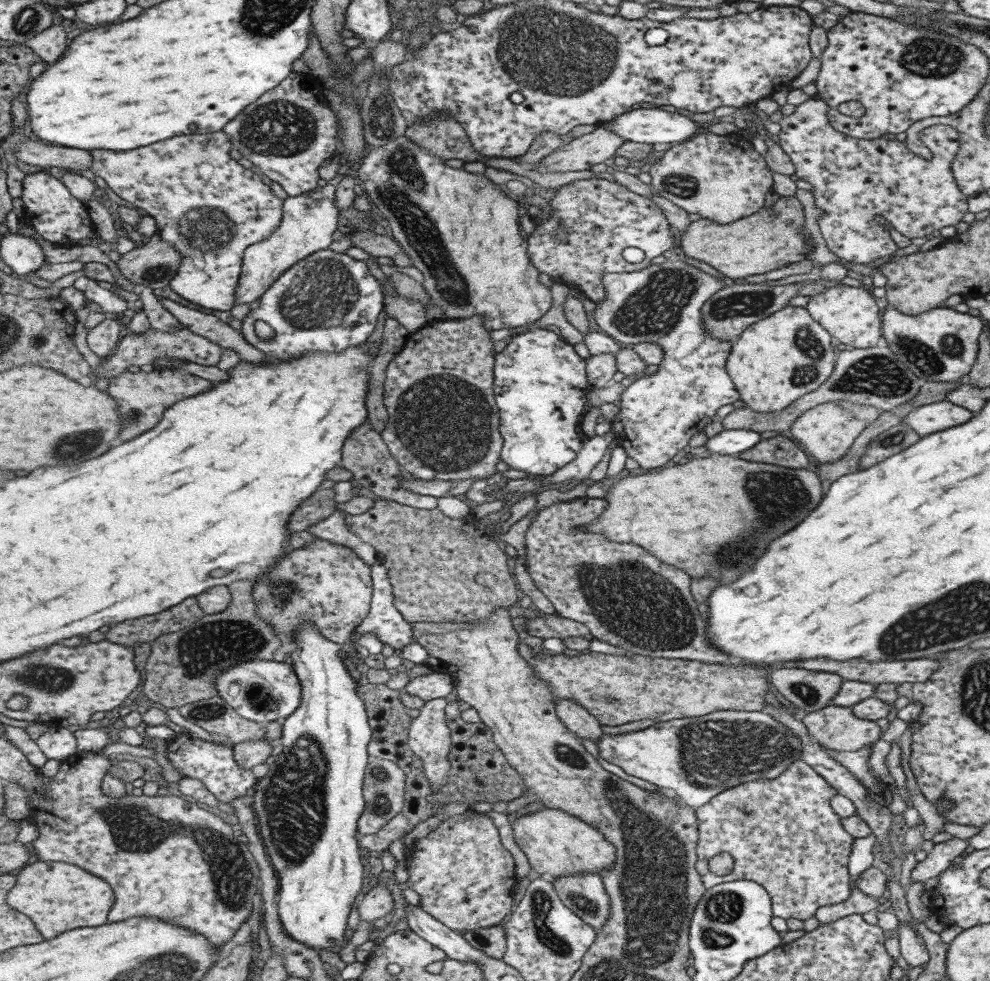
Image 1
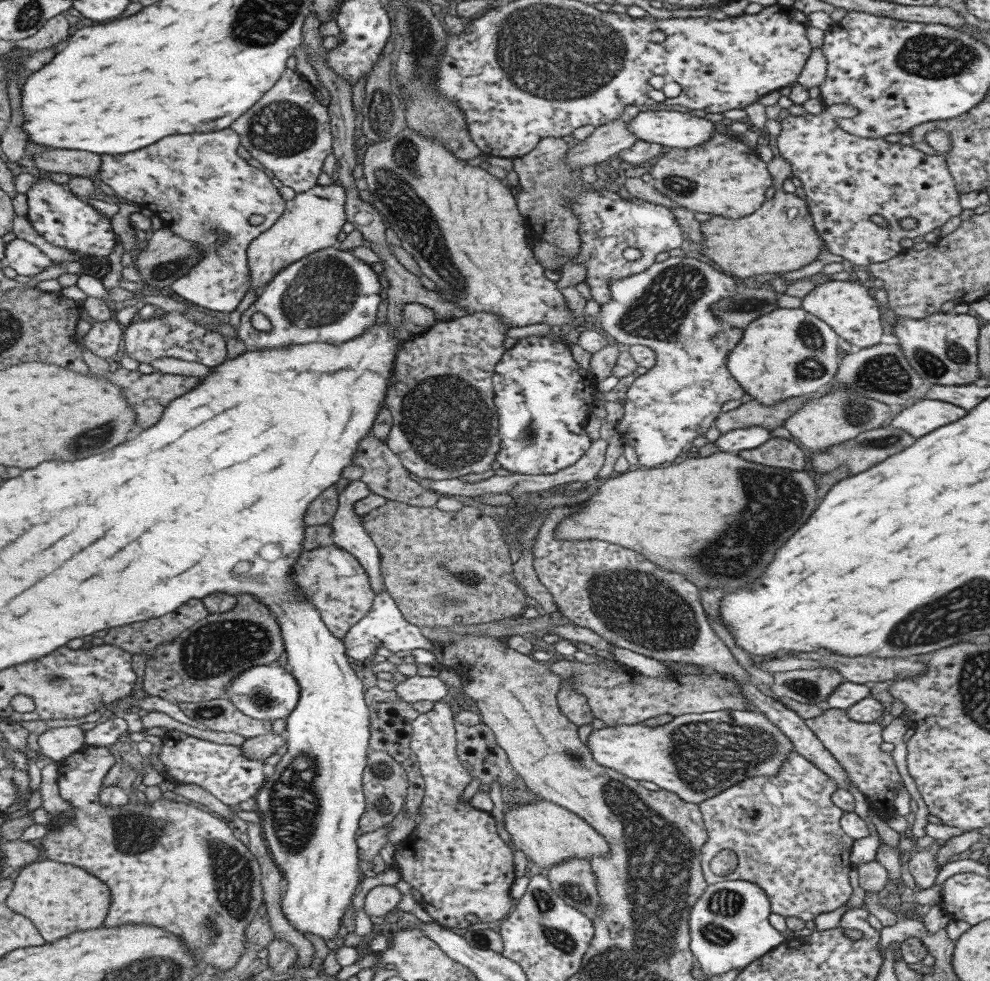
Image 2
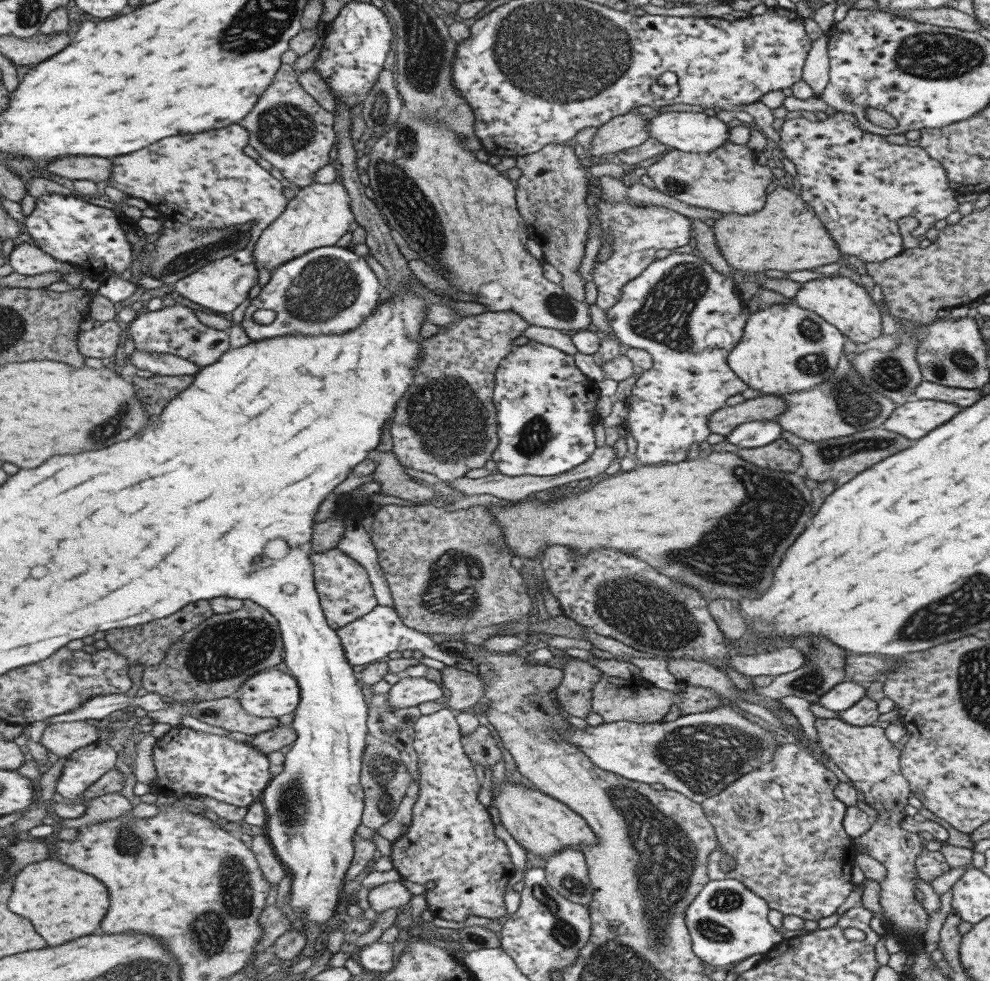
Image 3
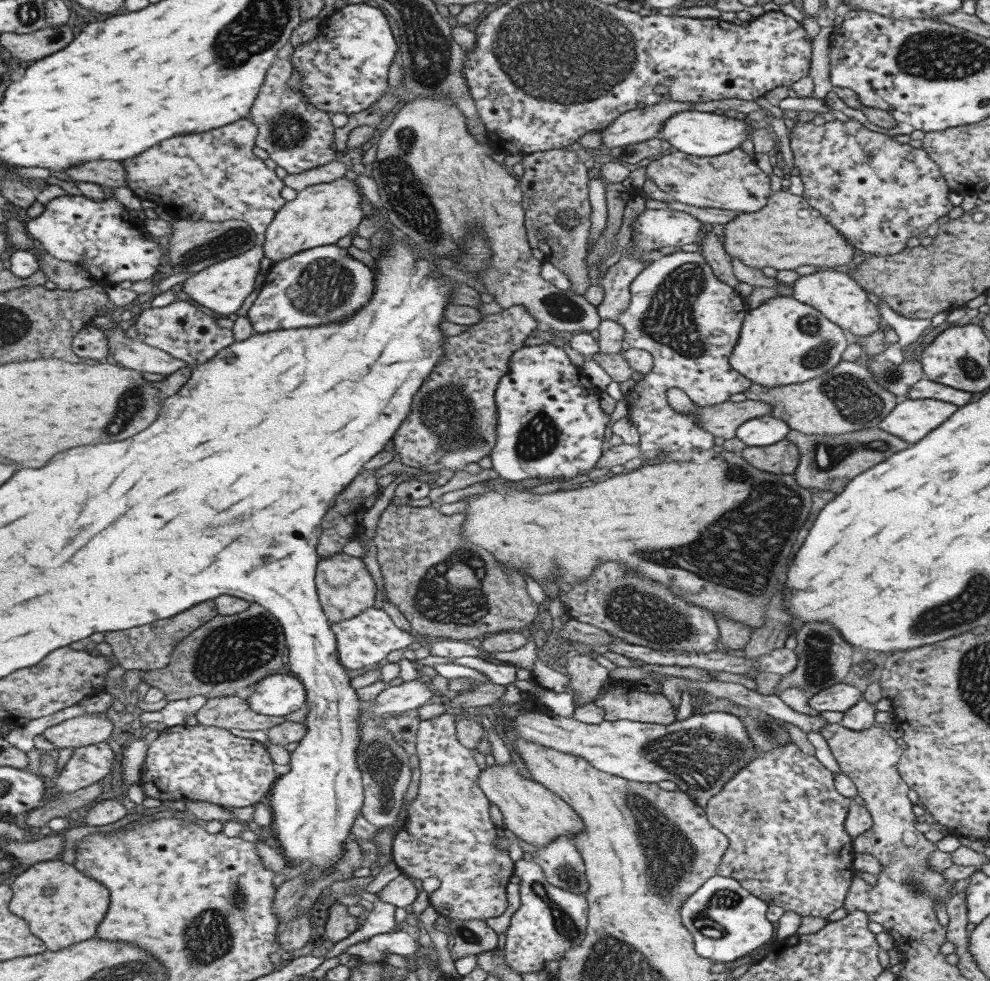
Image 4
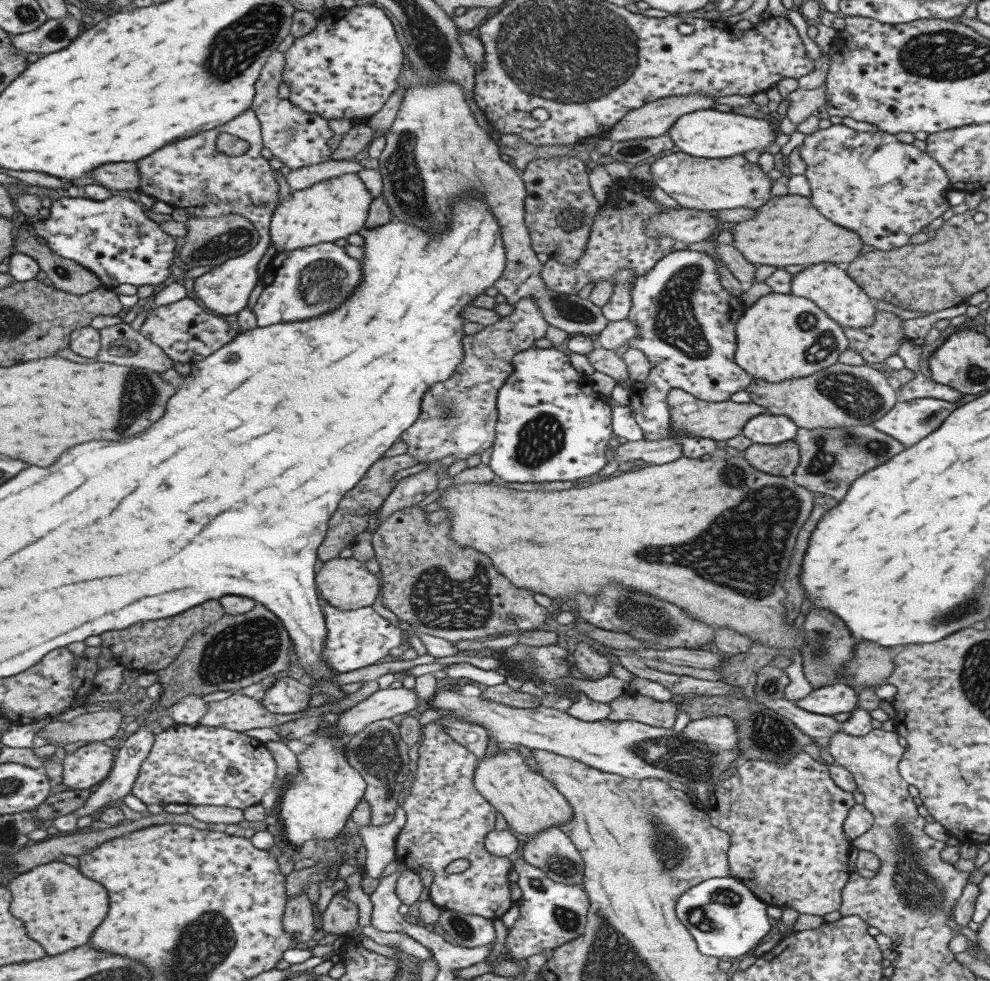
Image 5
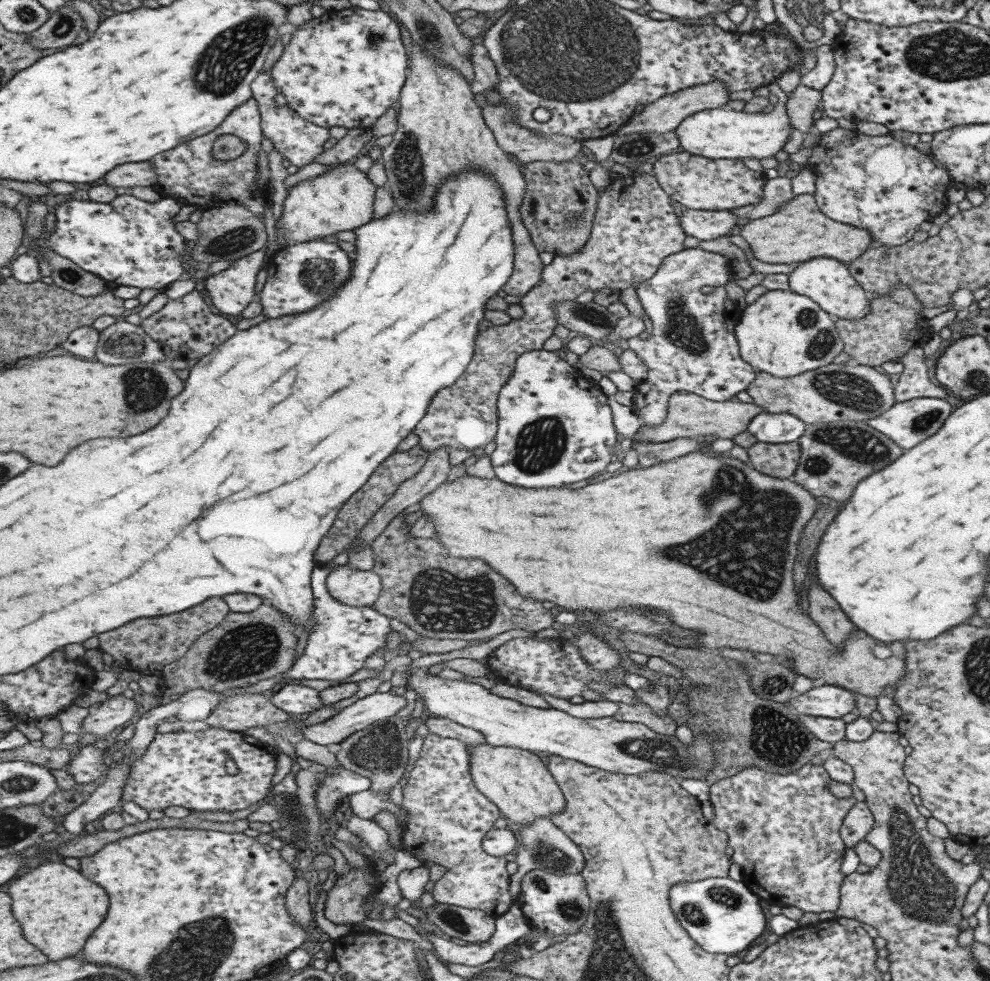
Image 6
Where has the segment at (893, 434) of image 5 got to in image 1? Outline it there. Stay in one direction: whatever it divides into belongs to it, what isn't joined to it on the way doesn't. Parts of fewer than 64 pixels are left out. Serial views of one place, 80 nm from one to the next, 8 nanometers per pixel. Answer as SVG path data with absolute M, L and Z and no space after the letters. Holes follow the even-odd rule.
M947 400L923 404L908 412L901 424L907 425L920 437L967 422L974 413Z

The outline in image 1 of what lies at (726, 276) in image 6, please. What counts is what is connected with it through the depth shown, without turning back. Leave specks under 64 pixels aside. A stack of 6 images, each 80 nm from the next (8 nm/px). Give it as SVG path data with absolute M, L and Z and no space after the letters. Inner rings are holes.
M679 260L674 262L663 262L663 264L649 265L641 270L635 270L633 272L623 272L623 273L607 273L602 276L602 288L604 289L604 299L597 301L595 303L595 309L593 310L593 320L597 323L603 333L609 336L617 343L626 343L628 346L635 345L637 343L655 343L658 344L663 351L663 356L661 362L658 364L659 368L655 373L651 375L643 375L633 381L625 390L620 394L618 415L610 421L610 430L614 434L614 440L617 442L618 446L623 448L626 456L632 458L634 462L637 462L638 468L649 470L657 470L658 467L664 467L673 463L678 457L681 451L687 449L687 441L693 434L697 432L703 432L703 428L707 426L710 422L717 419L715 416L715 410L720 406L725 406L725 404L731 404L738 399L738 394L736 388L733 386L729 375L726 373L724 364L727 355L730 351L731 341L717 342L714 338L709 337L709 333L705 331L705 327L701 325L700 319L700 306L714 293L717 289L723 288L723 283L711 275L703 273L693 266L688 266Z

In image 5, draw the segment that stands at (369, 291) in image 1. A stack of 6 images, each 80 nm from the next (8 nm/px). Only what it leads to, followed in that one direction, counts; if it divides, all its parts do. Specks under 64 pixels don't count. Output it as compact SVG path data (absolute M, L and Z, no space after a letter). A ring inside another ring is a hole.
M321 242L313 246L304 246L293 251L272 254L267 258L261 270L263 289L252 307L257 327L279 323L297 323L314 316L321 316L337 308L361 282L361 264L349 258L342 247L333 242Z

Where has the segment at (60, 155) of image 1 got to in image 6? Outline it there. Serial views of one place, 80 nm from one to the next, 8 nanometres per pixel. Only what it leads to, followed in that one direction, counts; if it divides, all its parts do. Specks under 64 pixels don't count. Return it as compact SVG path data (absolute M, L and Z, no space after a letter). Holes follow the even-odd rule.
M131 162L121 164L105 174L105 184L120 191L128 191L133 187L156 187L157 173L149 162Z

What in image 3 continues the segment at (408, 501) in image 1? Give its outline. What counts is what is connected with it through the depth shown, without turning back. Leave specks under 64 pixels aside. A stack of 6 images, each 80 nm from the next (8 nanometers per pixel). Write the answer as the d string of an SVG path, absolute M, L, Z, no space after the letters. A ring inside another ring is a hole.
M371 449L366 458L373 460L377 465L371 476L373 482L378 482L378 492L409 501L424 501L435 497L433 487L414 482L411 477L403 472L400 462L392 451Z

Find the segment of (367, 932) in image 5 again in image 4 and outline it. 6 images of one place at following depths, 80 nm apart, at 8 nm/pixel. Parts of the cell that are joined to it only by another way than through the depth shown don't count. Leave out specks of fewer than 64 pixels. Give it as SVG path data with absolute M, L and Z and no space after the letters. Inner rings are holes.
M398 931L395 933L381 933L368 938L366 942L352 944L345 950L347 955L364 962L383 961L386 954L396 954L400 957L412 957L417 954L417 941L409 934Z

